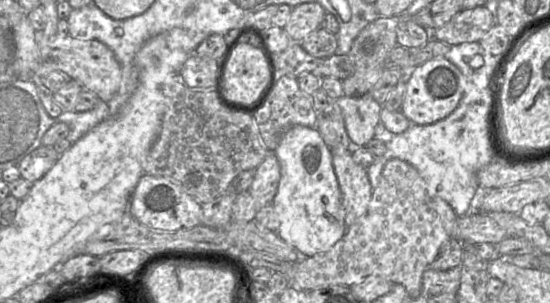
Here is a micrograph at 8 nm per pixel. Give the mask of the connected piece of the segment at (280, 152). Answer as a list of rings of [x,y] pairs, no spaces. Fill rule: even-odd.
[[[301,125],[288,129],[273,152],[280,166],[280,180],[272,200],[279,221],[278,236],[300,256],[312,257],[329,251],[346,233],[345,212],[332,163],[332,153],[315,127]]]

